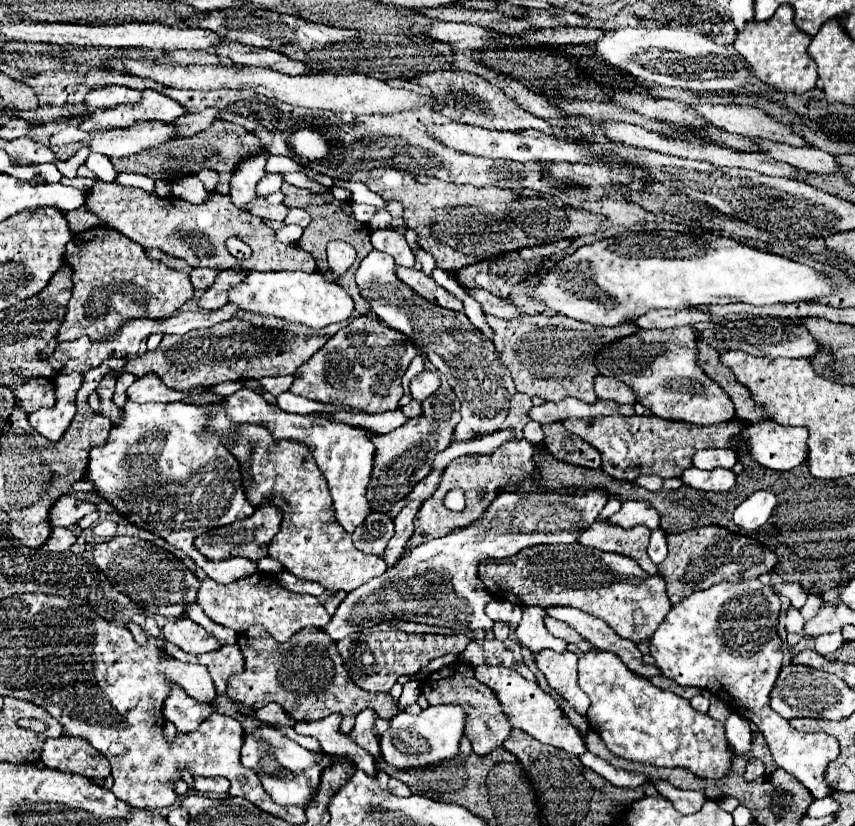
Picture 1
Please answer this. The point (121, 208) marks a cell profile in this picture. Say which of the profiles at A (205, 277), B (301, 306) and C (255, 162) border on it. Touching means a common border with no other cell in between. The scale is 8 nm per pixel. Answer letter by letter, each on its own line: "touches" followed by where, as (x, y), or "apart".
A: touches (206, 267)
B: touches (282, 270)
C: touches (234, 203)

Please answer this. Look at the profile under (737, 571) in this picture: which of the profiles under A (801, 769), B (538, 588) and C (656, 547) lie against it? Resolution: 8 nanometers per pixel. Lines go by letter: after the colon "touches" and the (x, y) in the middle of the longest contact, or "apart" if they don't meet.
A: touches (714, 585)
B: touches (665, 589)
C: touches (666, 550)

